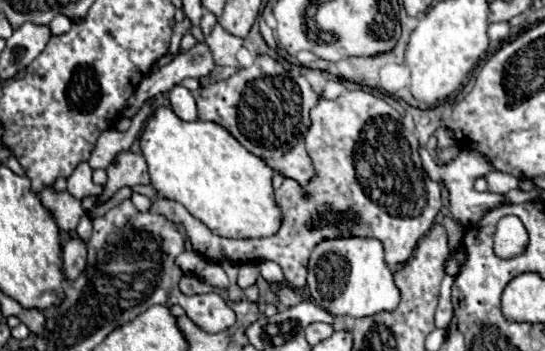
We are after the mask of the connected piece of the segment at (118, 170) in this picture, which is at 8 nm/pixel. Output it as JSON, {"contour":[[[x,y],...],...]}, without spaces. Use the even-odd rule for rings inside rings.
{"contour":[[[123,151],[117,155],[117,159],[109,165],[107,169],[107,183],[103,187],[103,193],[97,197],[97,202],[105,202],[115,195],[117,189],[121,187],[135,187],[135,185],[147,185],[149,183],[149,173],[147,173],[147,163],[141,153],[131,153]]]}

